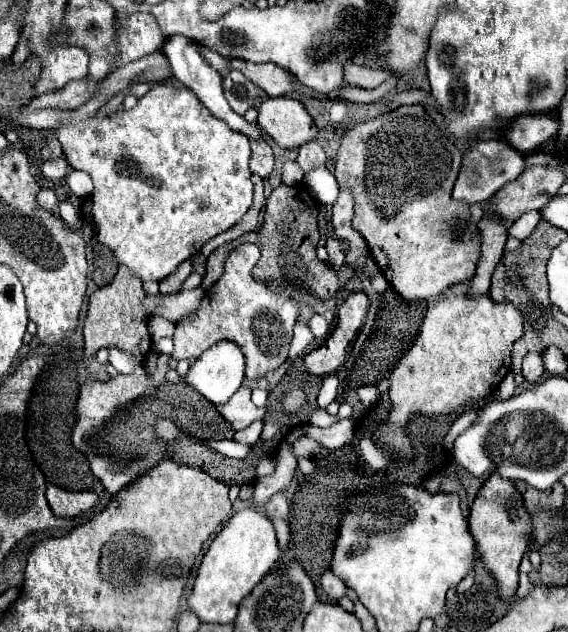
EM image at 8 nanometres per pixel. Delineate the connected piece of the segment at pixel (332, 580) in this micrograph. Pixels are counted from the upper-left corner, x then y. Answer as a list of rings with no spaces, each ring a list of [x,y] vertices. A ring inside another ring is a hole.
[[[330,569],[324,571],[324,575],[320,577],[320,583],[322,583],[322,589],[332,597],[332,599],[340,599],[344,597],[344,581],[338,579]]]

